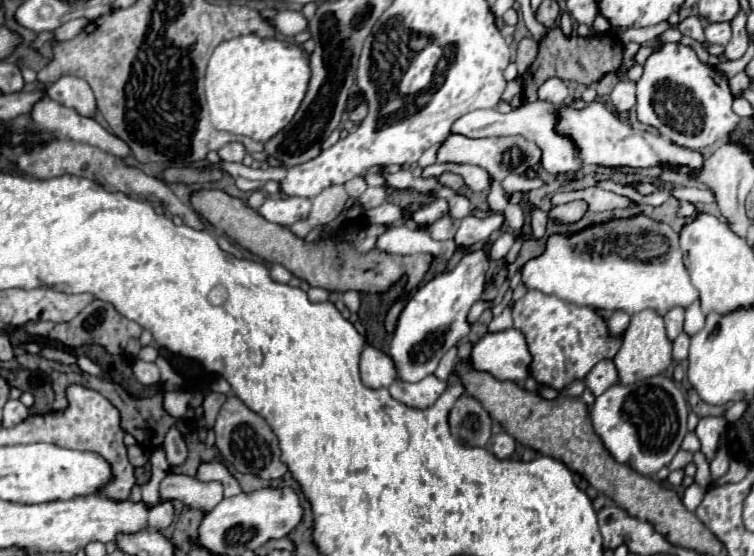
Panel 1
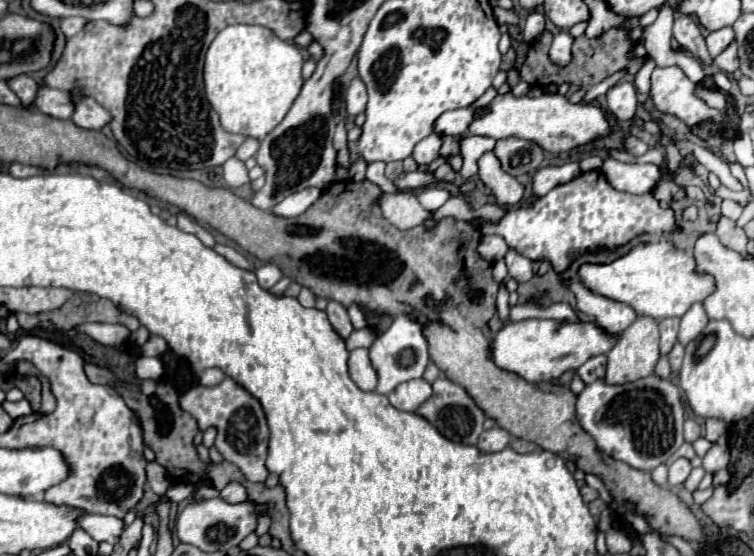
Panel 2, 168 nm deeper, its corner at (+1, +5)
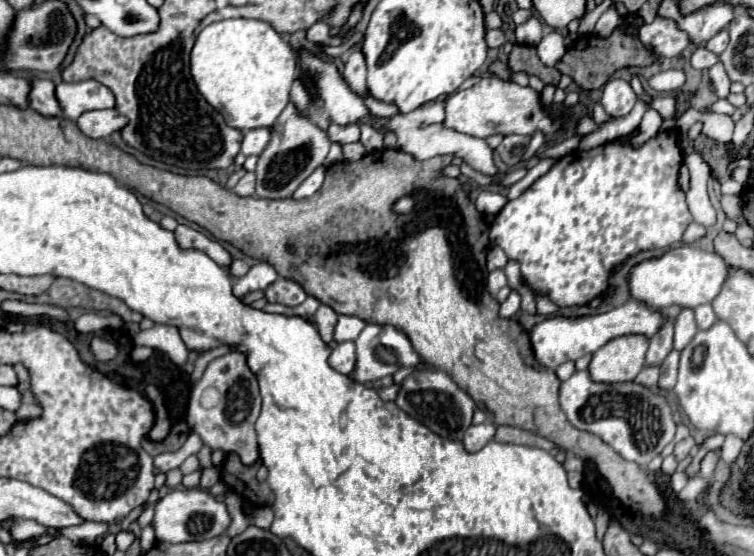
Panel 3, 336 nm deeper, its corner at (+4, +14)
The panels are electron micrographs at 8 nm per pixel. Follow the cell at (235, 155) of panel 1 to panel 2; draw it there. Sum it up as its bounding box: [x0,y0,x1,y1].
[236,138,258,162]

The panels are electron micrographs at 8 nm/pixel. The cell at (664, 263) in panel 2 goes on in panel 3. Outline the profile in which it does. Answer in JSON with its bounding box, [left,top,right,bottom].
[631,245,729,309]

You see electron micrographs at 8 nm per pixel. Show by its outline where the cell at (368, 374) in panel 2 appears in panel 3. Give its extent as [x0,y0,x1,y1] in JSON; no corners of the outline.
[329,341,357,375]

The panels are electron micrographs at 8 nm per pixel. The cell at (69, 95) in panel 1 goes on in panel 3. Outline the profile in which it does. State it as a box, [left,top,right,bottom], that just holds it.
[77,109,127,139]

